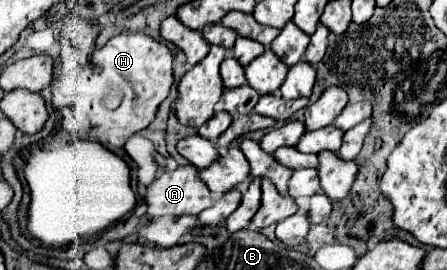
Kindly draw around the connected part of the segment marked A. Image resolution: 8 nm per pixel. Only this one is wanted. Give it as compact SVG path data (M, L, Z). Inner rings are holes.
M190 165L162 173L144 195L144 205L148 207L146 217L198 215L212 203L210 189L198 179L198 169Z

